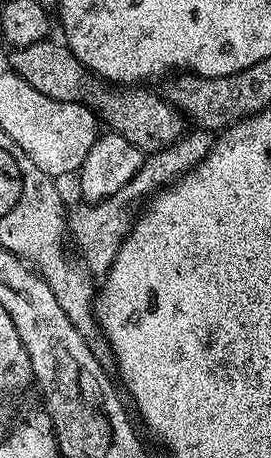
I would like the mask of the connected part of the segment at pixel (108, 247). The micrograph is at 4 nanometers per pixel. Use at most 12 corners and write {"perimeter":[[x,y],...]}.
{"perimeter":[[191,129],[149,155],[120,192],[68,214],[91,275],[109,275],[145,203],[199,166],[215,135]]}

